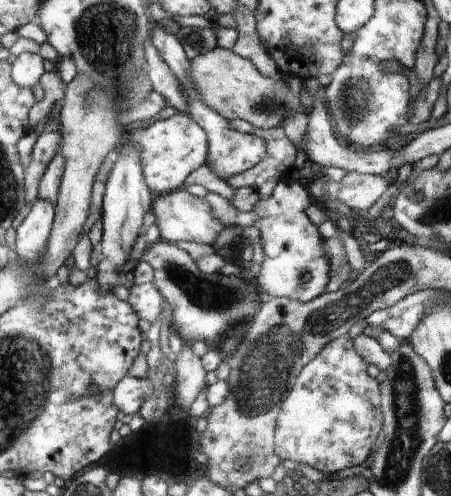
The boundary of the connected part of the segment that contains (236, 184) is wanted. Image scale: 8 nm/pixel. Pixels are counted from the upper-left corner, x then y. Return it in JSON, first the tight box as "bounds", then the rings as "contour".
{"bounds":[226,119,296,190],"contour":[[[242,119],[232,120],[231,125],[241,133],[264,138],[267,143],[267,157],[251,169],[234,174],[226,183],[234,189],[248,187],[257,190],[268,180],[286,181],[296,158],[295,143],[288,138],[286,131],[281,126],[261,129]]]}

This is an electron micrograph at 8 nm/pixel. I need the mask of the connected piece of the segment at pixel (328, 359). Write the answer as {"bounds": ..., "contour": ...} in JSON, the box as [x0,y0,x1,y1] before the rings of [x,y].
{"bounds":[275,333,384,475],"contour":[[[348,333],[328,342],[298,374],[298,378],[283,401],[280,412],[280,430],[275,430],[276,454],[288,466],[306,464],[325,475],[364,466],[384,438],[384,412],[380,408],[379,383],[381,378],[368,376],[366,361],[355,349]]]}

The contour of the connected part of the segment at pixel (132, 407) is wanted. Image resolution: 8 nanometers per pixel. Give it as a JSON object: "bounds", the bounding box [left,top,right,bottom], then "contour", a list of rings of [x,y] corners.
{"bounds":[115,375,153,415],"contour":[[[128,375],[116,385],[115,405],[120,406],[123,415],[136,414],[140,407],[152,396],[153,384],[148,378],[137,378]]]}

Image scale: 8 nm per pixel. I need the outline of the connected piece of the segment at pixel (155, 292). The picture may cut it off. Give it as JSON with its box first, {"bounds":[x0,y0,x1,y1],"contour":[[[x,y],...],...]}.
{"bounds":[127,282,162,324],"contour":[[[153,282],[132,284],[127,302],[135,309],[140,319],[154,324],[154,320],[162,312],[162,295]]]}

